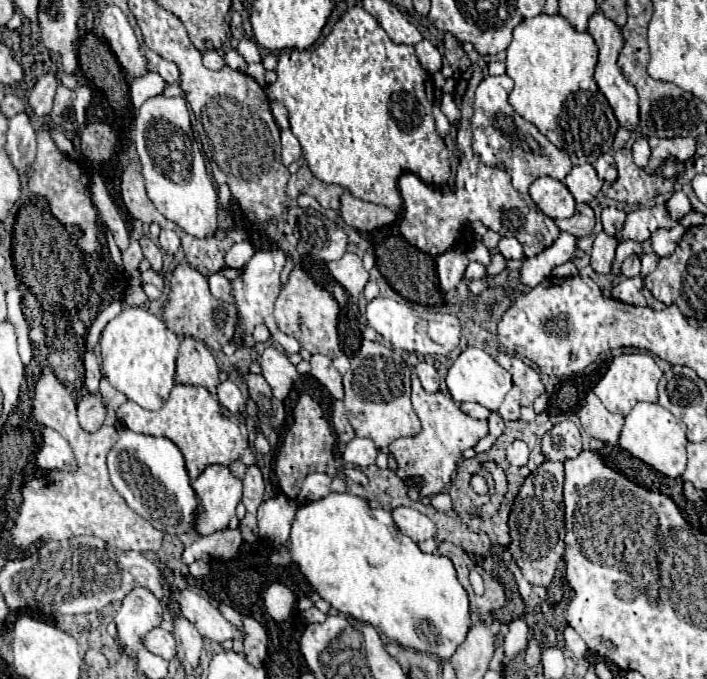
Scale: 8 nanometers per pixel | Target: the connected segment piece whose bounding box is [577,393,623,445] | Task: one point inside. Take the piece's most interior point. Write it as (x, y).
(595, 419)

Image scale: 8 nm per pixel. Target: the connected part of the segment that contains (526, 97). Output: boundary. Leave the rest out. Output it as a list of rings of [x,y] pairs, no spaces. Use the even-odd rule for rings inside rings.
[[[537,15],[521,21],[513,31],[513,41],[507,47],[507,75],[515,81],[513,91],[509,93],[509,103],[513,109],[529,123],[533,123],[557,149],[565,151],[575,165],[593,163],[599,155],[611,151],[613,137],[619,129],[613,109],[605,101],[605,95],[599,91],[593,81],[593,69],[597,65],[597,45],[589,33],[575,31],[569,21],[561,15]]]

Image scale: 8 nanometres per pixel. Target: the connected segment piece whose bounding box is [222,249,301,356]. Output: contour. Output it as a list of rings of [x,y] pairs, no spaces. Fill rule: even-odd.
[[[273,249],[273,251],[257,251],[243,267],[241,275],[237,279],[231,279],[231,295],[235,299],[235,305],[241,313],[241,329],[243,329],[243,337],[241,339],[233,339],[229,341],[227,345],[222,347],[222,352],[231,356],[235,351],[243,349],[243,347],[253,347],[255,345],[255,339],[253,339],[253,329],[259,324],[265,324],[268,326],[272,338],[280,343],[284,348],[285,353],[288,356],[296,354],[300,351],[300,344],[296,339],[288,336],[279,329],[273,316],[273,303],[279,295],[279,273],[285,265],[285,251],[283,249]]]

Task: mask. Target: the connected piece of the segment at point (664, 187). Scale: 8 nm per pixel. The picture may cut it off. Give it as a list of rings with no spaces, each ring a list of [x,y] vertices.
[[[619,149],[613,153],[617,161],[618,178],[608,190],[608,197],[629,205],[647,205],[659,193],[673,189],[673,179],[659,175],[647,175],[633,163],[631,149]]]

